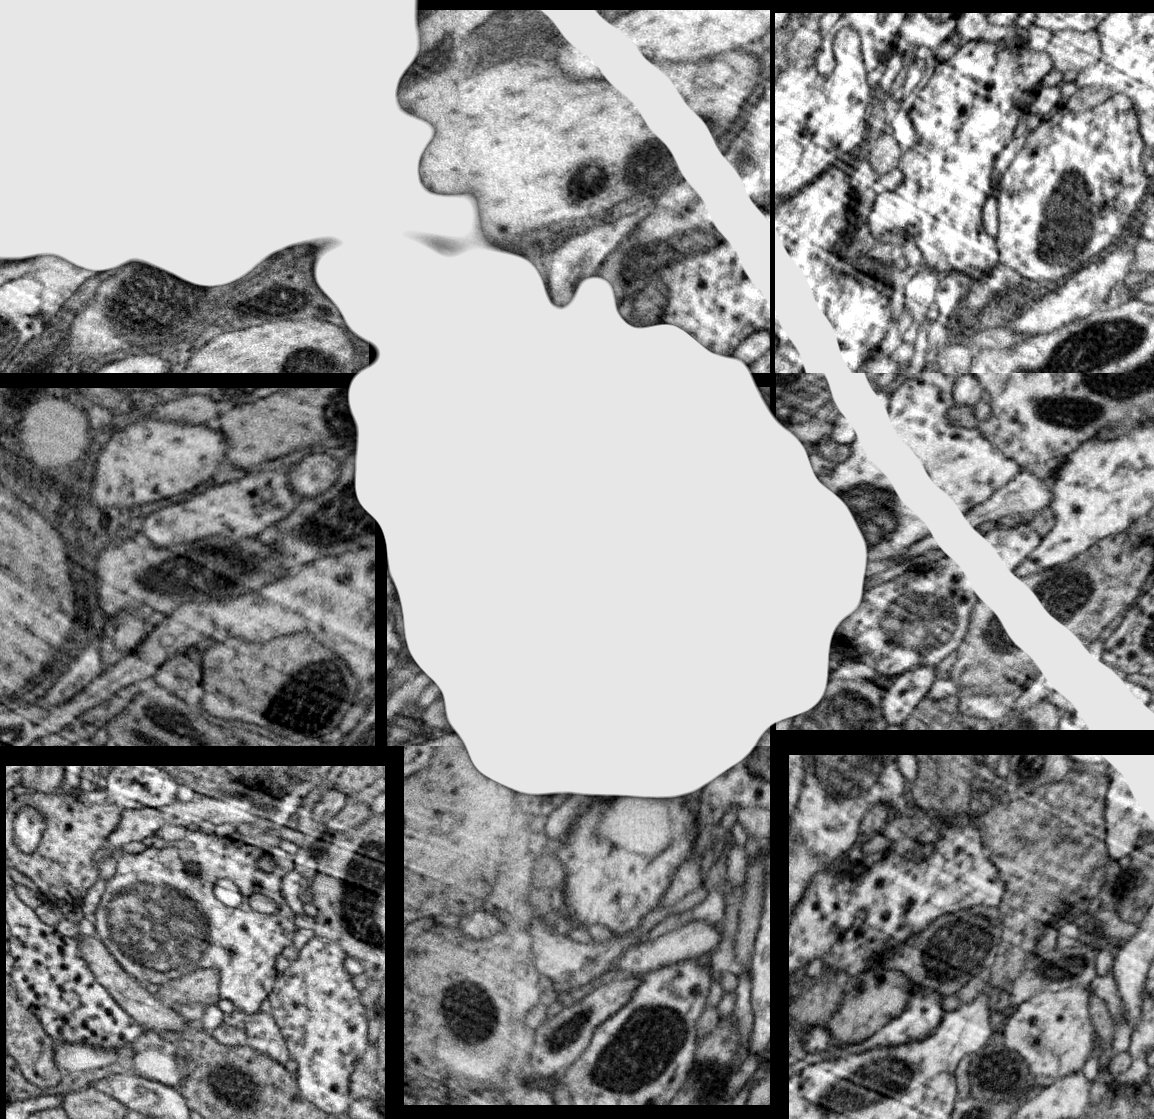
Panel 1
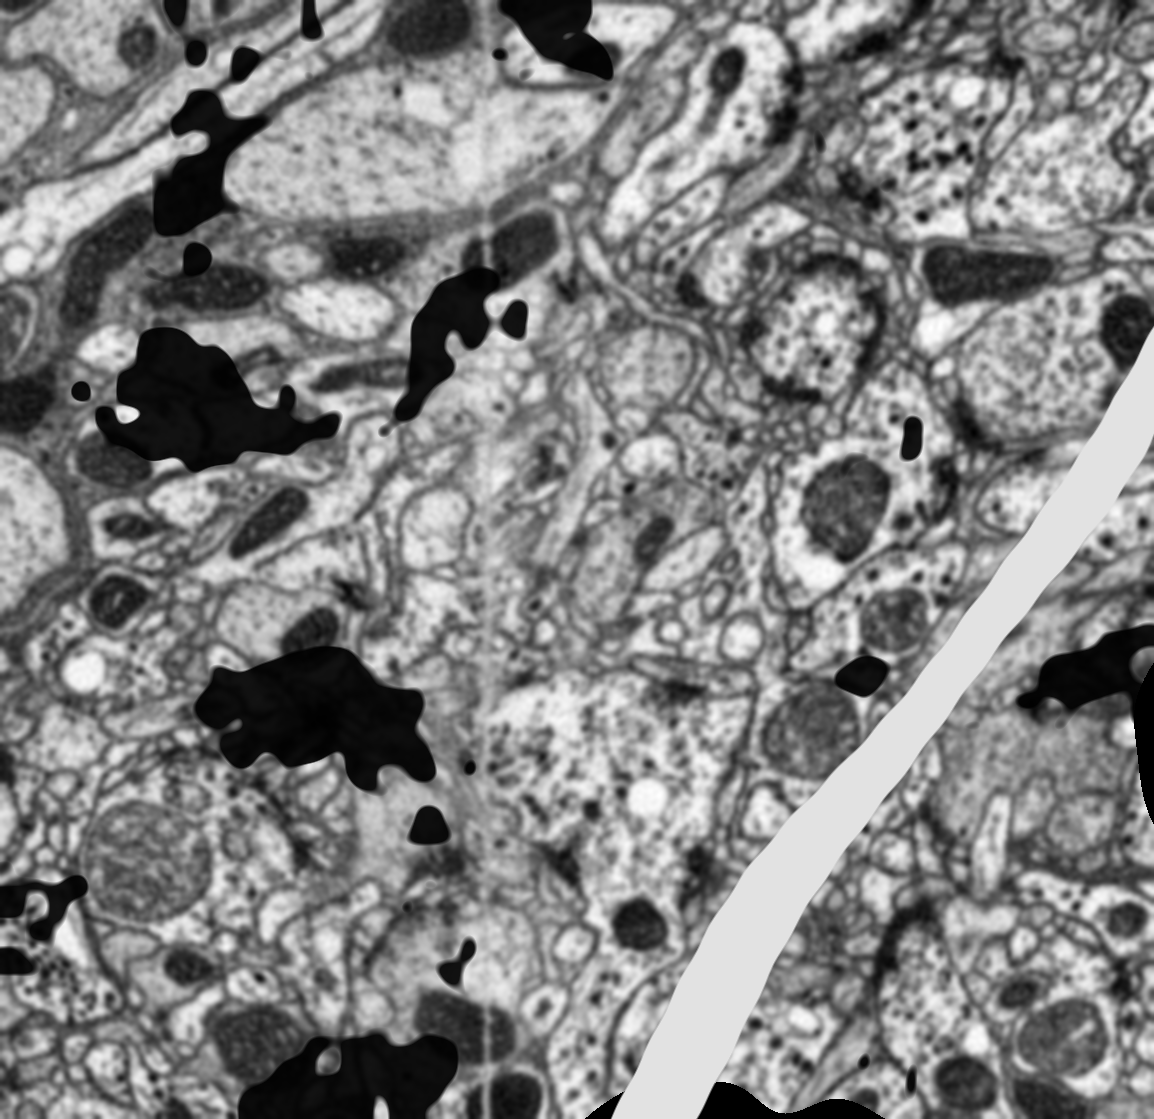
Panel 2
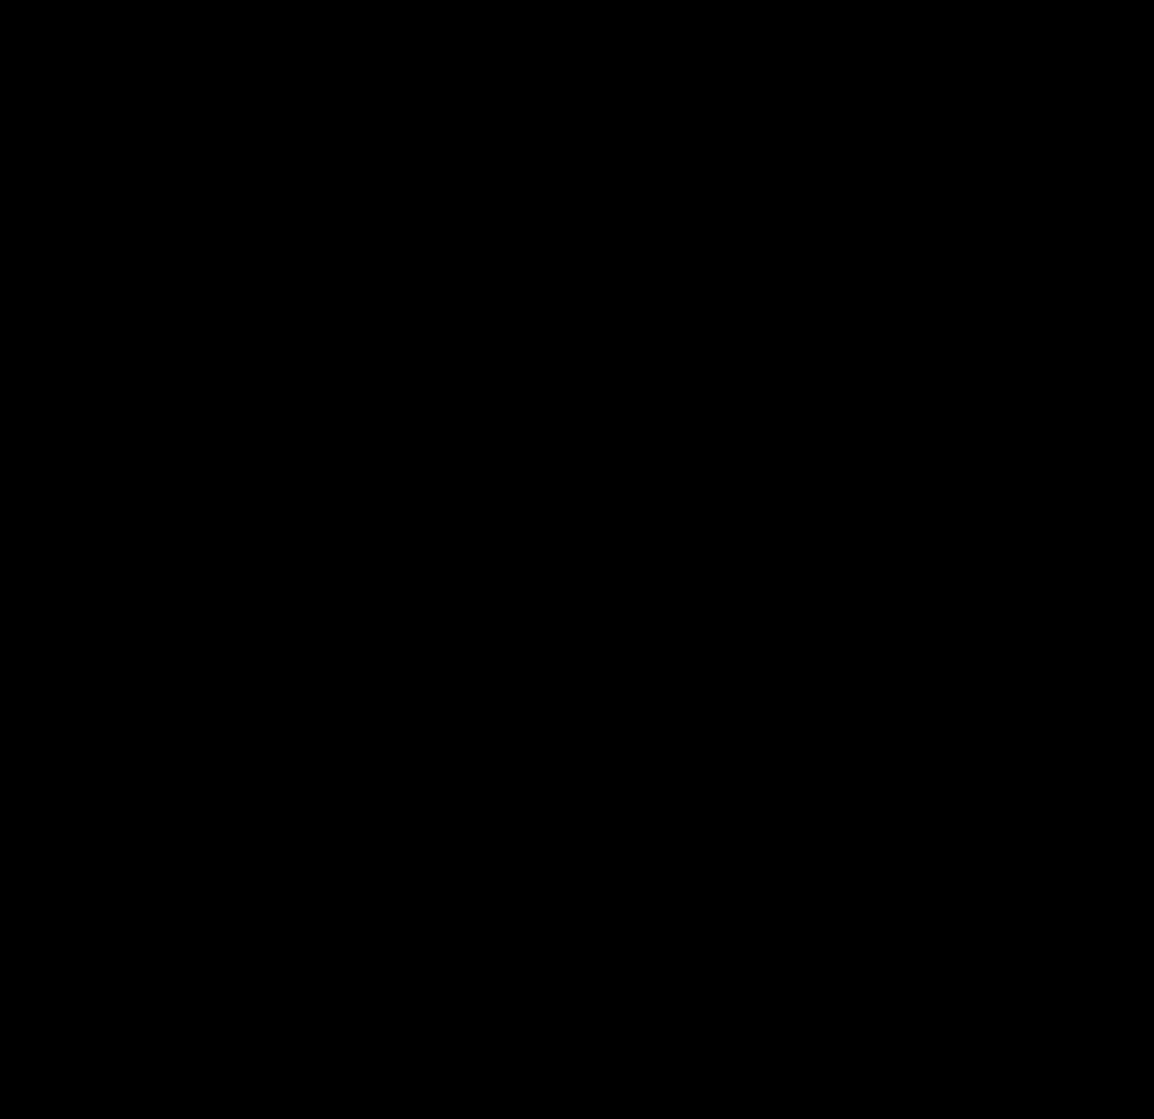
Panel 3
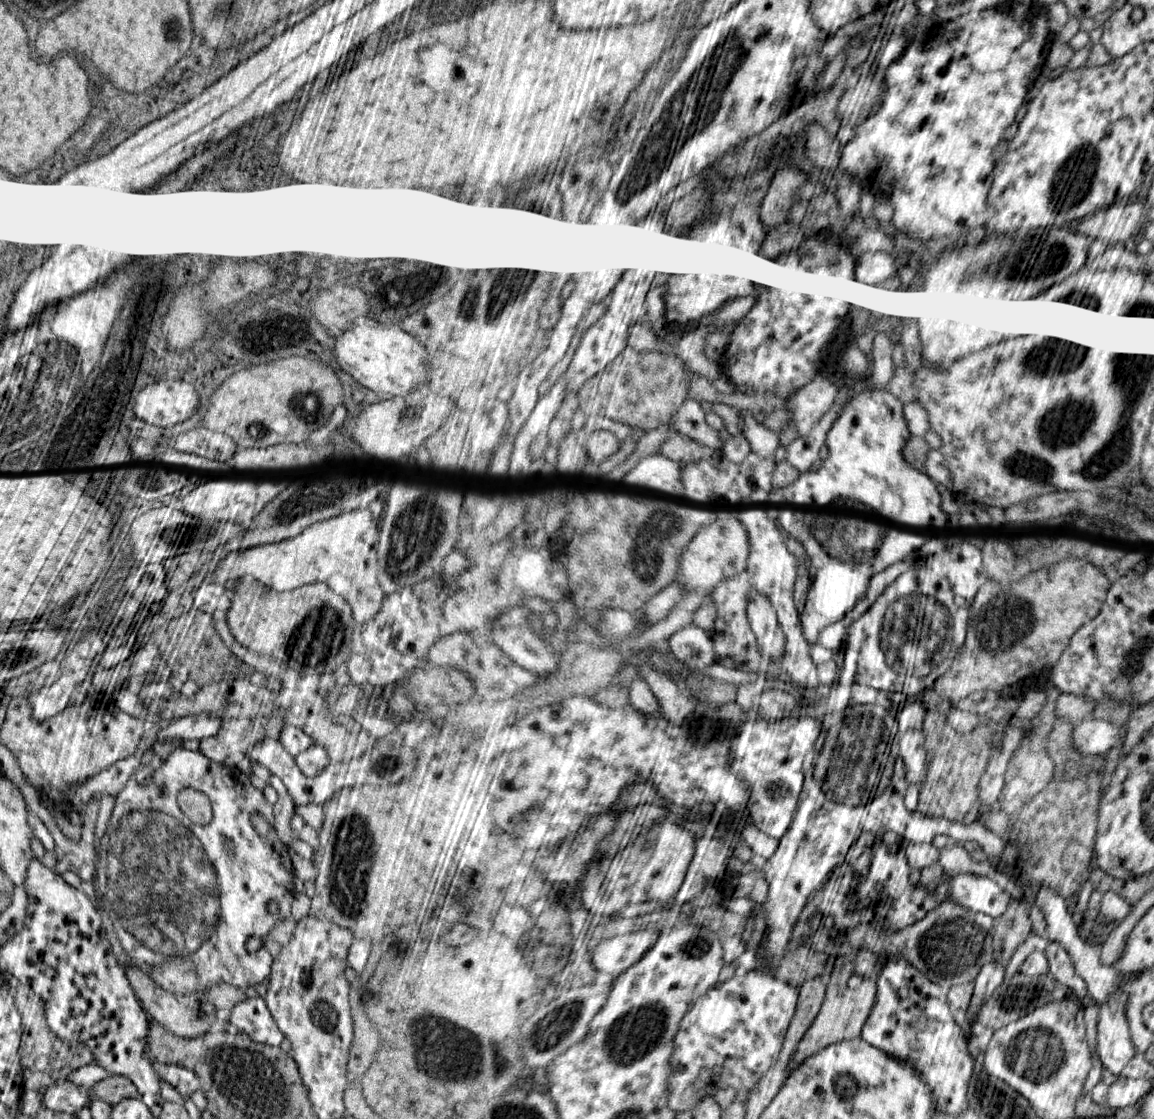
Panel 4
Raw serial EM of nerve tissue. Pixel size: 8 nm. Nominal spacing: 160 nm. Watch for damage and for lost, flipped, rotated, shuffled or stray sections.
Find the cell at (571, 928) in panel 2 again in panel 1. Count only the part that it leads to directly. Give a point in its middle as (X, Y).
(697, 940)

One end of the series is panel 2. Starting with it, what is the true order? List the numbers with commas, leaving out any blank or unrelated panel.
2, 4, 1

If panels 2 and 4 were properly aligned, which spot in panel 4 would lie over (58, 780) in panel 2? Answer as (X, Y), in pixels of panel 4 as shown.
(67, 776)

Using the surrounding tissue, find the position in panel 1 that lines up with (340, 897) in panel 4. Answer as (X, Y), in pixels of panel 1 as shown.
(352, 918)

